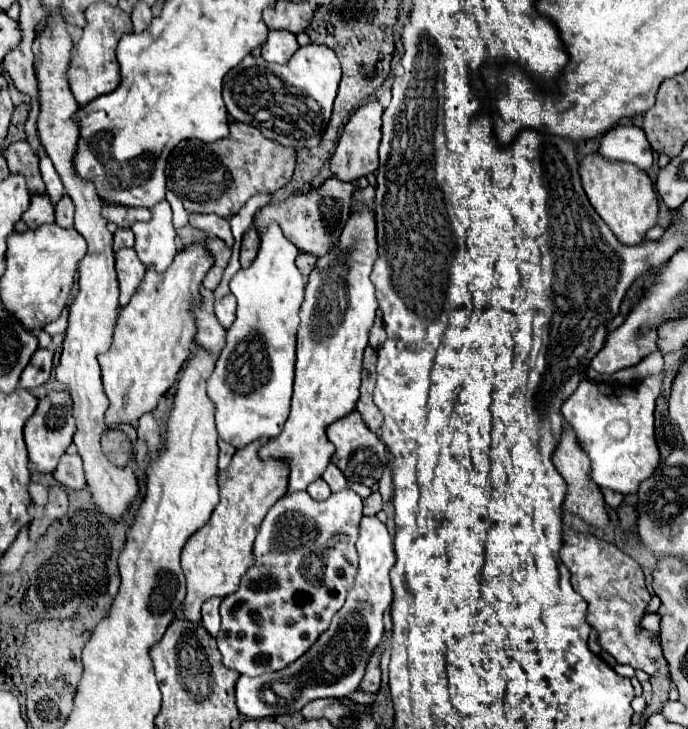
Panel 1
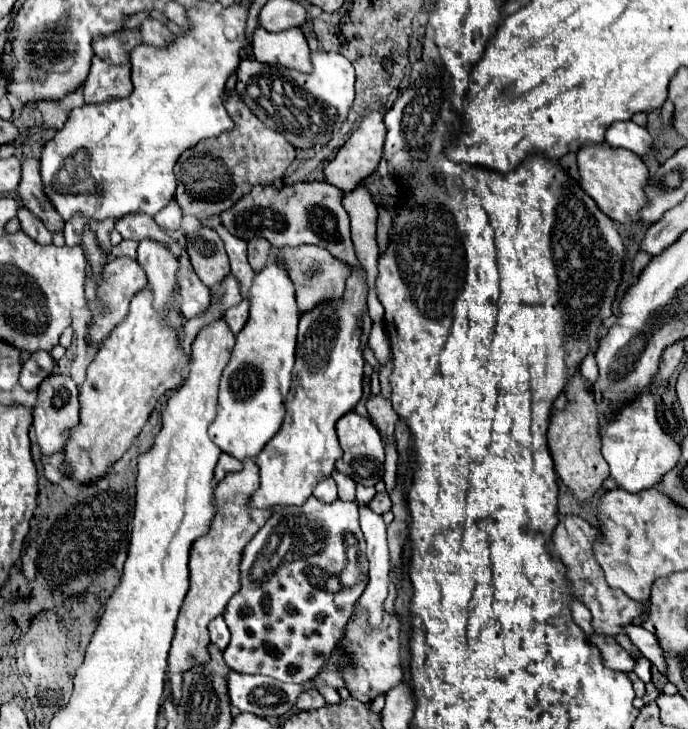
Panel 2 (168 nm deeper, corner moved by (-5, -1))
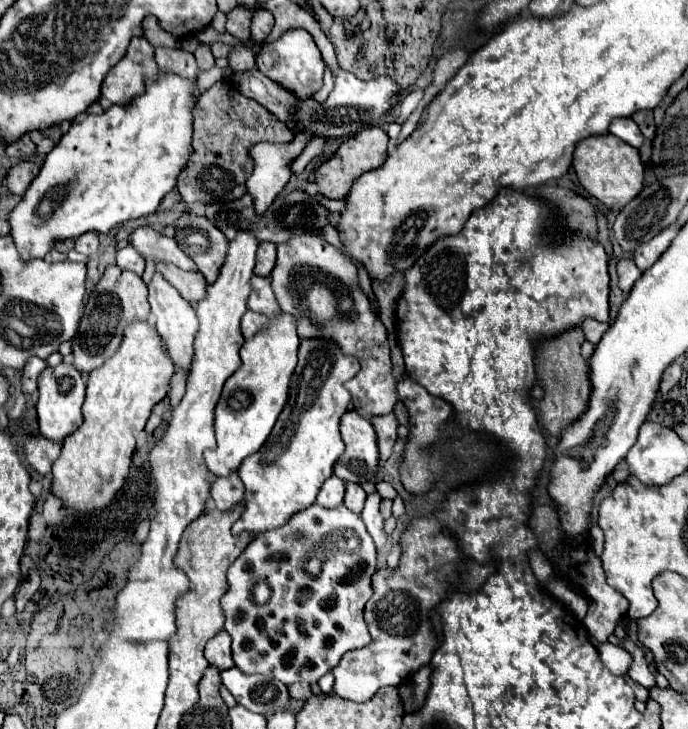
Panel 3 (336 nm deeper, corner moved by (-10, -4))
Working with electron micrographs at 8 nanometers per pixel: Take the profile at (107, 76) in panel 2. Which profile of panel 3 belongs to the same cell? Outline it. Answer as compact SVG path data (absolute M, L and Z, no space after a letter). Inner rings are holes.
M134 37L126 55L108 71L102 83L100 105L128 105L136 95L142 95L144 81L158 79L158 65L154 61L154 47L146 39Z

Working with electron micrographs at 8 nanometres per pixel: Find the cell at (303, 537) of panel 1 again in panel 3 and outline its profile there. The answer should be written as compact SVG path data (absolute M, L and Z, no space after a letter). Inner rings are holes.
M312 505L298 515L294 515L284 527L272 529L256 539L244 549L244 553L232 563L228 571L228 591L222 597L222 613L224 613L224 631L232 639L232 657L240 671L260 673L274 677L286 685L296 681L314 683L324 673L332 671L346 651L362 649L370 643L370 633L364 621L364 605L372 595L372 575L376 571L376 547L366 531L362 519L348 511L344 505L336 509L324 509L320 505ZM340 529L352 529L360 537L360 547L356 553L342 553L332 545L322 545L330 537L330 533ZM308 559L320 559L322 569L318 575L310 575L304 571ZM264 581L272 589L272 597L268 603L258 605L252 599L254 583Z

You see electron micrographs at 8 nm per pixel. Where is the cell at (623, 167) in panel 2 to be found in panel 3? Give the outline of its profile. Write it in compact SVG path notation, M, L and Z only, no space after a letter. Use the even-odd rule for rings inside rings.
M606 133L604 137L596 135L578 143L578 147L574 149L572 167L576 171L580 185L586 189L586 193L598 199L608 209L620 211L642 191L644 163L640 161L638 149L630 147L628 143L622 143L618 137L610 133Z

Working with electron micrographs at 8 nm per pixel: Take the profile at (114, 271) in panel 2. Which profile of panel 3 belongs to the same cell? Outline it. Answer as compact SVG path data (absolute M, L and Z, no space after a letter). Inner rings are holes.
M108 265L102 279L96 283L94 291L88 297L88 303L84 307L76 337L72 339L72 355L74 355L74 367L82 373L90 373L96 367L100 367L104 361L108 361L116 349L122 343L124 329L134 321L146 321L150 315L148 305L148 289L144 281L134 275L132 271L124 271L118 265ZM116 297L120 301L122 313L116 313Z

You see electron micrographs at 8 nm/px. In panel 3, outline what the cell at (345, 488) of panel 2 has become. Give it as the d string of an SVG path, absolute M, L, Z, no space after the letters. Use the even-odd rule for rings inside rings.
M346 483L344 505L346 505L352 513L360 515L360 513L362 513L362 507L364 507L364 501L366 501L366 493L364 493L364 489L362 489L360 485L356 485L356 483Z

